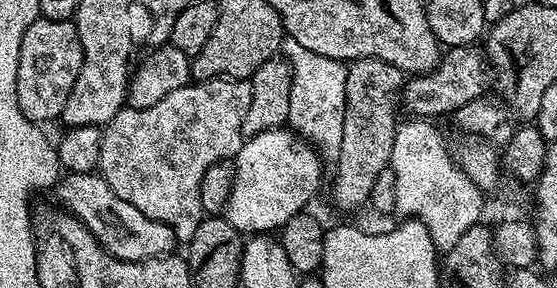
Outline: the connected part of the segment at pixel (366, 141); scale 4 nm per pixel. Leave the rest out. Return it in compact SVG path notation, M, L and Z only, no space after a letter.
M357 58L346 68L346 87L344 96L344 140L336 159L338 175L334 178L334 202L342 210L358 210L370 201L372 184L376 184L376 176L384 172L391 165L390 157L395 157L396 149L393 141L396 140L400 125L396 110L400 108L400 95L404 89L404 75L400 68L388 64L379 58Z

